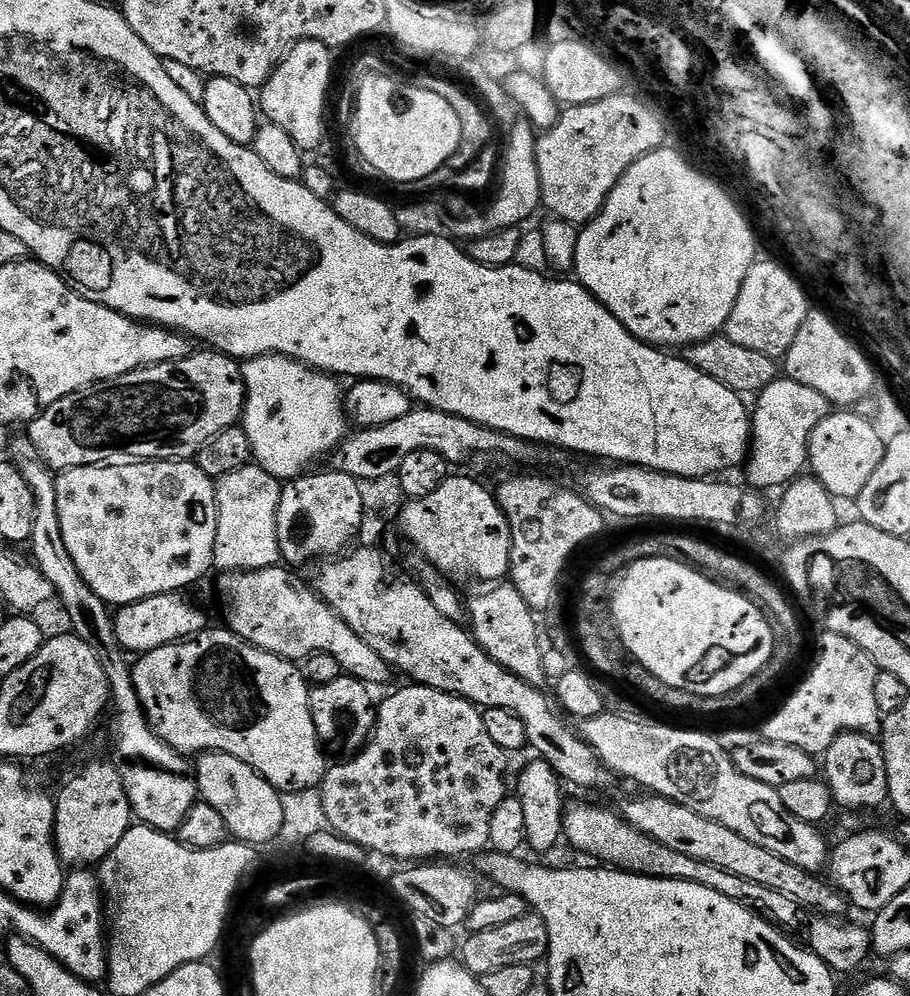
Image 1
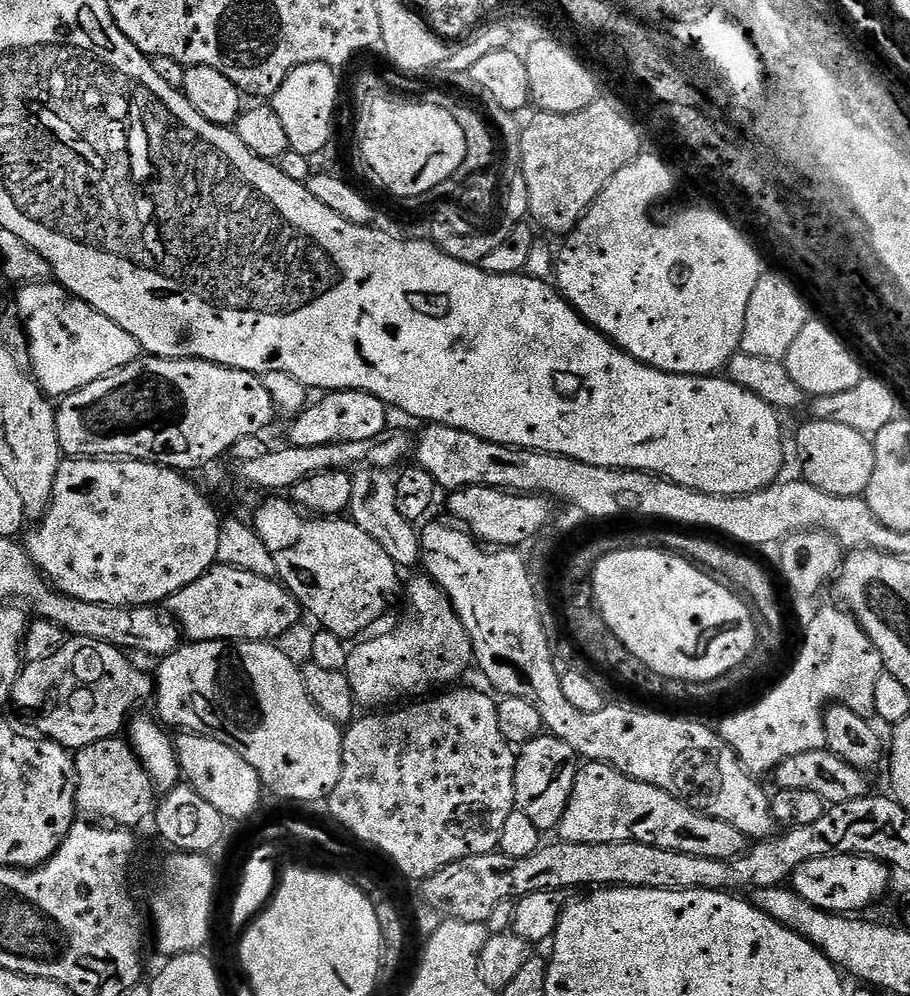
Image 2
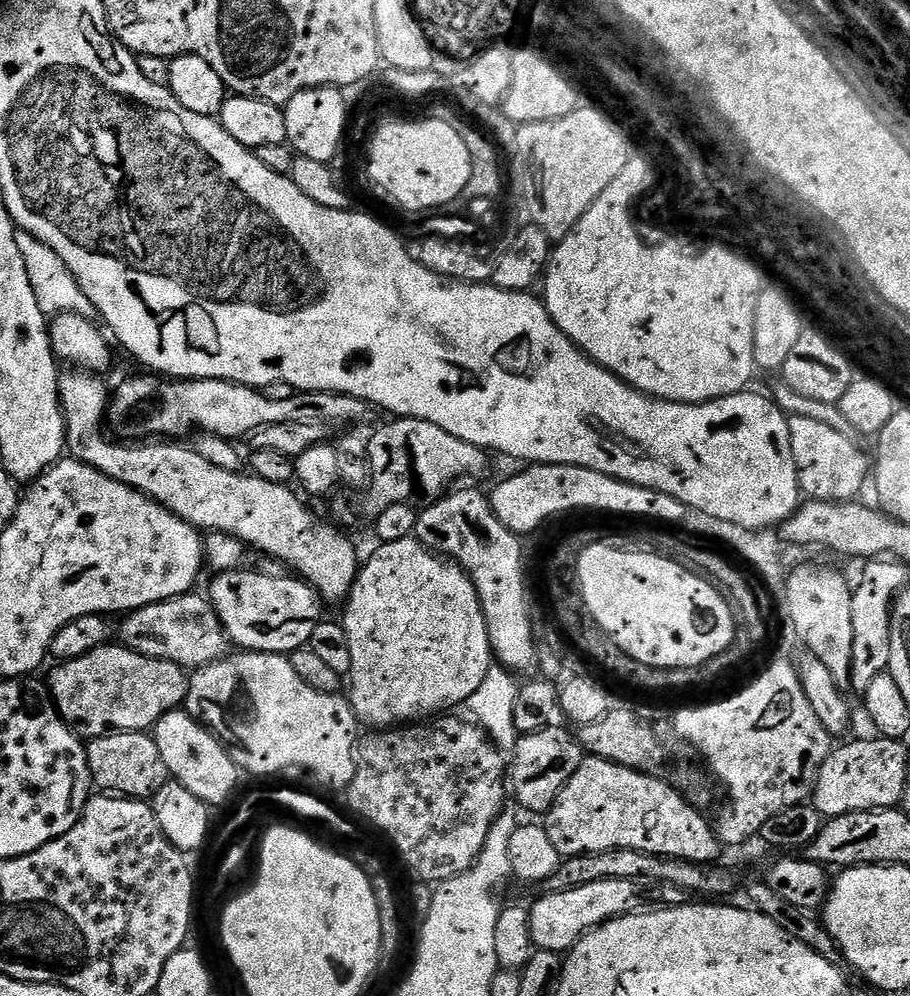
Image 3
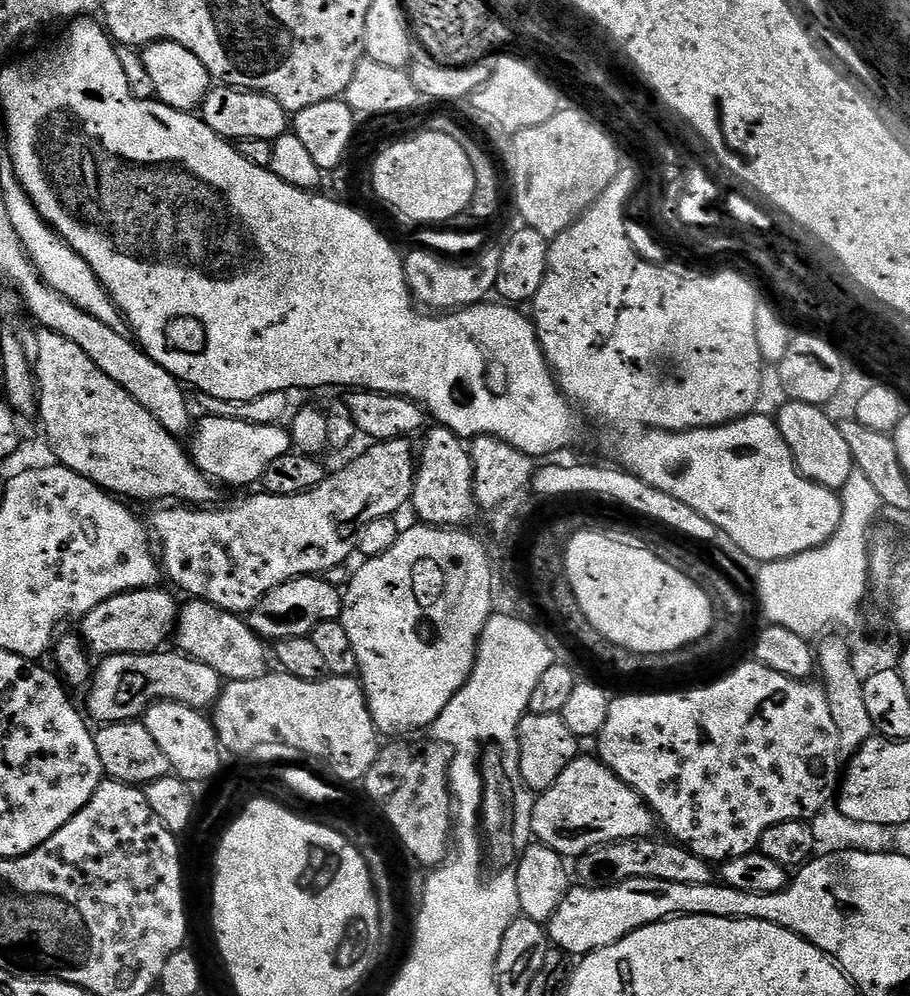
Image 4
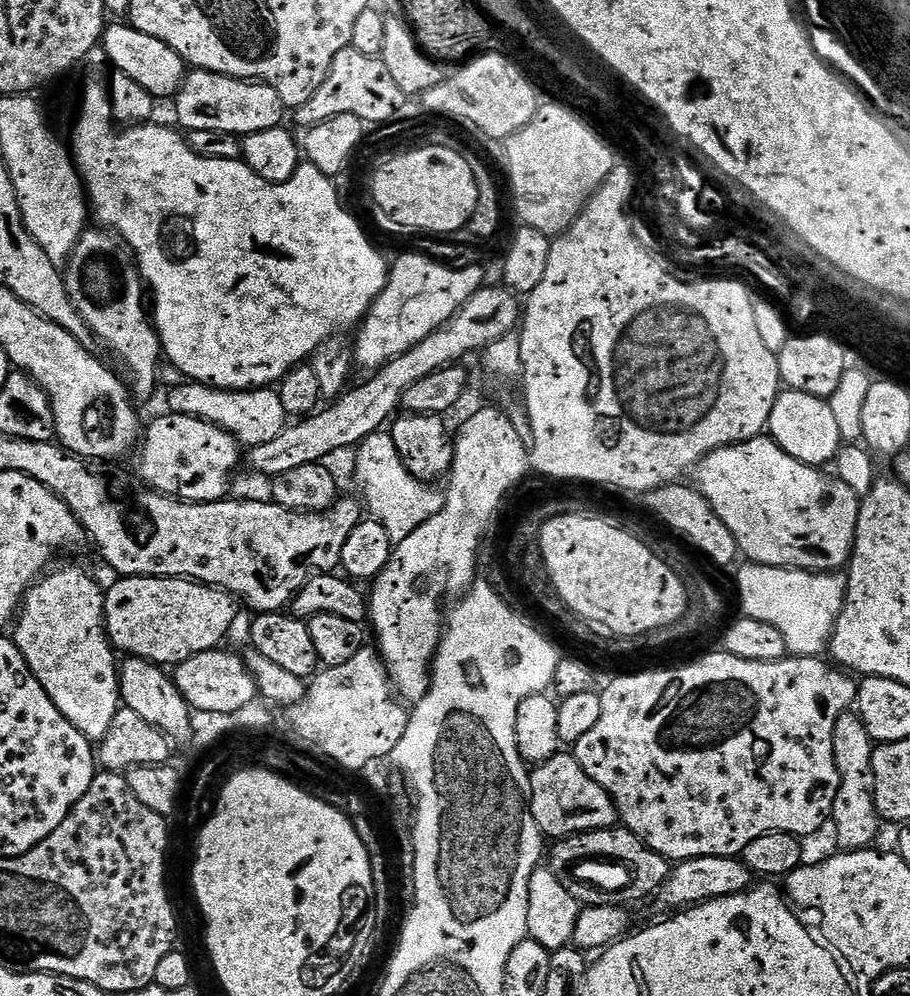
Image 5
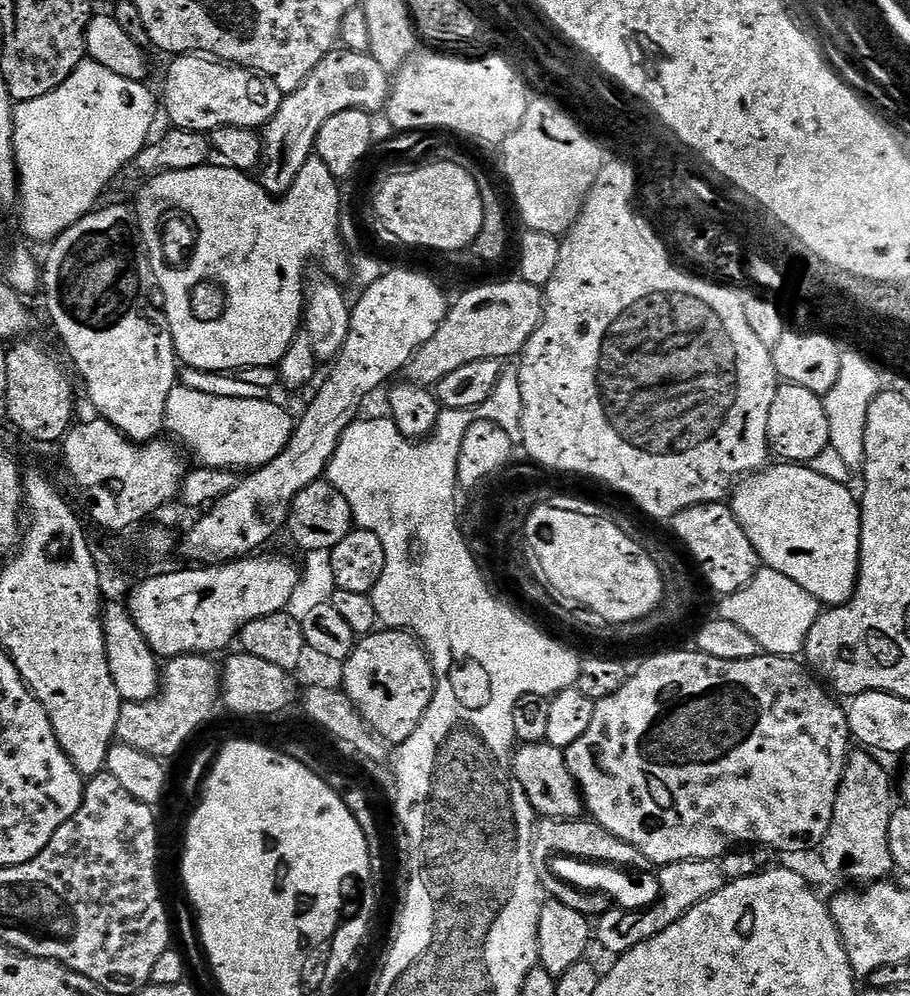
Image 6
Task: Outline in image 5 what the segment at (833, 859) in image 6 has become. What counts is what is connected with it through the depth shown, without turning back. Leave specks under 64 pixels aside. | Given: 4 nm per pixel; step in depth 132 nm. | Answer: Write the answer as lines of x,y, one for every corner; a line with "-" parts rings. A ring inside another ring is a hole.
855,711
844,712
834,722
834,762
838,766
840,785
834,798
830,817
831,827
836,827
836,840
841,849
859,852
873,847
876,835
880,832
882,821
874,802
874,766
872,749
874,742

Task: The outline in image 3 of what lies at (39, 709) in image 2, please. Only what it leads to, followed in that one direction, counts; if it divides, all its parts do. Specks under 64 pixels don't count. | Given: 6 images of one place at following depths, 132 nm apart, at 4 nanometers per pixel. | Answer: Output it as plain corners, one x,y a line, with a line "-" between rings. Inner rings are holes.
116,642
55,666
50,695
64,723
81,738
110,732
148,732
167,712
179,709
188,699
190,676
180,665
143,656

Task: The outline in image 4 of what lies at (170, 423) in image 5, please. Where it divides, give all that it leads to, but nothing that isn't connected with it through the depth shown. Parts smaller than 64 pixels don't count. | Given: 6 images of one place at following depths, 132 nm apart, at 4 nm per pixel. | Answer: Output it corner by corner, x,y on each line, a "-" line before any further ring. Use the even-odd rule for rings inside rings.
205,416
201,424
199,421
195,425
191,435
190,455
196,468
217,485
244,488
255,480
256,483
263,481
266,466
293,451
292,433
283,423
255,424
236,416

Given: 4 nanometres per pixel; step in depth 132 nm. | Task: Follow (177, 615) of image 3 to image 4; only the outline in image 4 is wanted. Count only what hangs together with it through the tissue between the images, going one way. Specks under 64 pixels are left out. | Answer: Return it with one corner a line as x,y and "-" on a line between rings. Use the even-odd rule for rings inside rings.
195,598
179,609
174,629
174,644
185,656
193,656
198,662
210,666
225,681
249,680
265,675
269,671
270,652
265,641
257,636
256,631
248,625
247,619
235,612
227,612
218,606
208,604
205,600

